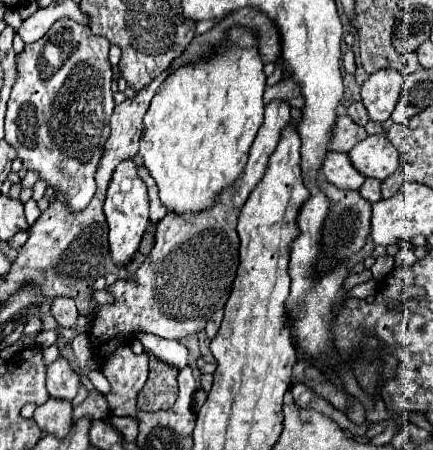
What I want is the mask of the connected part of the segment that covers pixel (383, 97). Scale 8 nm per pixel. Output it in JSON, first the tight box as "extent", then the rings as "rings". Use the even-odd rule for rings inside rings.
{"extent":[362,70,404,122],"rings":[[[380,70],[370,74],[370,78],[362,84],[362,102],[370,120],[384,122],[392,116],[402,94],[402,84],[404,76],[396,70]]]}

